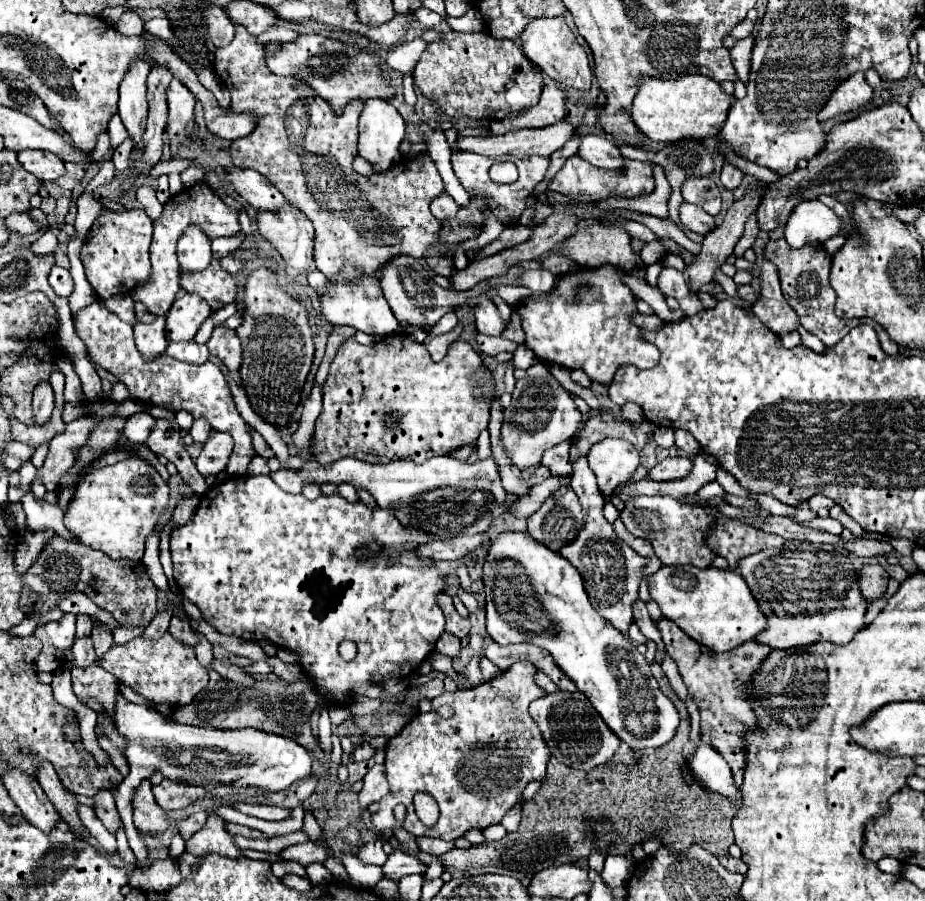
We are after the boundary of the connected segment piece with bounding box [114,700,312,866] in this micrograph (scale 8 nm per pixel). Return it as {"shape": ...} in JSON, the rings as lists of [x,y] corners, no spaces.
{"shape":[[[128,700],[120,702],[116,708],[114,724],[120,734],[128,740],[126,760],[130,766],[130,774],[122,780],[116,794],[116,808],[124,822],[124,830],[128,836],[128,844],[136,854],[136,866],[142,866],[148,856],[148,848],[138,836],[138,830],[132,822],[132,806],[128,806],[128,798],[132,798],[132,790],[140,784],[140,780],[148,778],[154,770],[160,770],[168,778],[176,778],[176,782],[194,782],[204,788],[214,788],[218,784],[234,784],[234,786],[258,786],[262,792],[278,792],[288,788],[294,780],[308,778],[312,774],[312,758],[310,752],[296,744],[290,738],[268,734],[260,730],[218,730],[218,728],[196,728],[184,726],[174,720],[164,720],[156,710],[146,706],[132,704]]]}

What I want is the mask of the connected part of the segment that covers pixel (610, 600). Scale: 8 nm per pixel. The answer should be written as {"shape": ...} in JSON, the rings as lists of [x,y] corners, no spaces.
{"shape":[[[586,458],[574,460],[572,466],[574,466],[574,472],[572,472],[570,488],[580,498],[580,504],[584,510],[584,530],[578,534],[576,542],[570,542],[568,546],[564,546],[560,554],[580,572],[592,606],[602,614],[602,618],[606,618],[612,626],[616,626],[620,632],[626,634],[632,622],[632,604],[638,598],[638,584],[642,578],[642,568],[646,566],[646,558],[642,558],[628,544],[616,538],[612,524],[608,524],[606,518],[602,516],[604,498],[596,486],[596,476],[588,468]]]}

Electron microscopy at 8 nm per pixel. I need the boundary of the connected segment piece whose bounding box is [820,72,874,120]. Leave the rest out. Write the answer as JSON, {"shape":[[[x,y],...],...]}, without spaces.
{"shape":[[[856,72],[834,90],[826,108],[820,110],[820,120],[828,120],[846,112],[858,112],[858,108],[864,108],[872,96],[874,90],[868,86],[864,74]]]}

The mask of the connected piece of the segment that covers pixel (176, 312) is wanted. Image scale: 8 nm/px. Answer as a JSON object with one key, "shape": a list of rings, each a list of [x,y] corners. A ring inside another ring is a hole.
{"shape":[[[186,292],[184,296],[178,296],[166,314],[168,340],[192,340],[210,314],[212,308],[198,294]]]}

